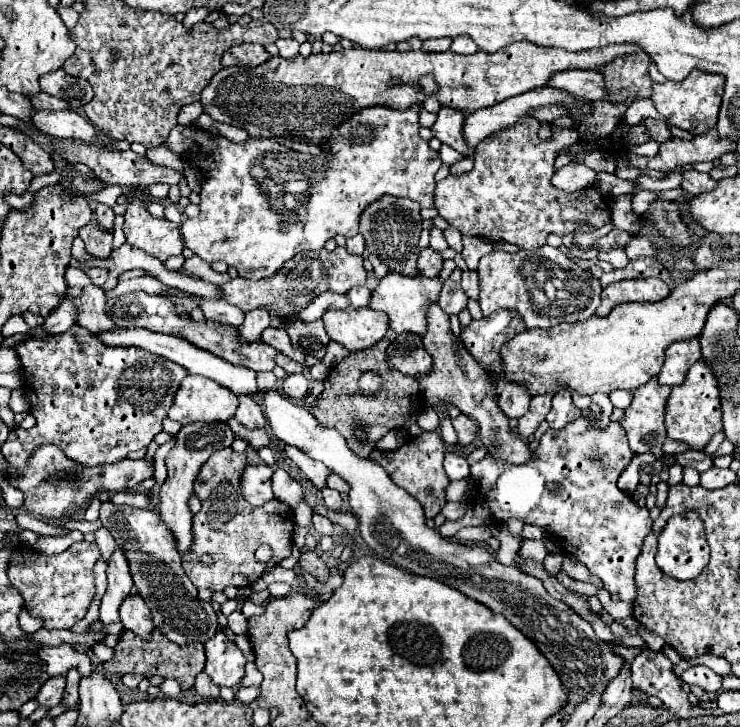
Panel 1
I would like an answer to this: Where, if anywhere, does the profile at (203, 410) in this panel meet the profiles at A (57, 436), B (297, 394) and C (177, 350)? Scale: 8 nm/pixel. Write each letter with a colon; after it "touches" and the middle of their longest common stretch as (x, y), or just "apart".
A: touches (174, 395)
B: apart
C: touches (215, 381)

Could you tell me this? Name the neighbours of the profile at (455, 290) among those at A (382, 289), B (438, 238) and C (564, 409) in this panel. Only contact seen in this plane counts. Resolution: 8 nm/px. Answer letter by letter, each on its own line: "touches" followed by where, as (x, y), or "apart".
A: touches (439, 292)
B: apart
C: apart

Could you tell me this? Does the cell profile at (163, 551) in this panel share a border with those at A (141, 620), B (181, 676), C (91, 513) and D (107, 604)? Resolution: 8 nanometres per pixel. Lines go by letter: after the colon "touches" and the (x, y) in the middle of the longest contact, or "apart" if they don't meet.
A: touches (148, 608)
B: touches (175, 642)
C: touches (99, 510)
D: touches (128, 565)

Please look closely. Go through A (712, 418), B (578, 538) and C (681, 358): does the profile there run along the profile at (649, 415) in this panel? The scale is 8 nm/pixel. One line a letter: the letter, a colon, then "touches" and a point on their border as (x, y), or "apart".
A: touches (664, 413)
B: touches (627, 438)
C: touches (662, 383)

